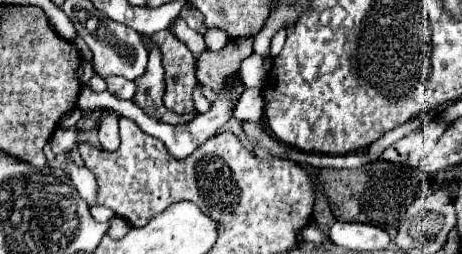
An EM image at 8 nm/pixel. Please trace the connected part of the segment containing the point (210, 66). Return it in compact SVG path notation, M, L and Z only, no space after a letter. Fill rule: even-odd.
M245 37L245 39L231 39L229 45L221 51L205 49L201 57L197 57L197 69L195 69L197 81L211 89L221 89L223 79L229 73L239 71L239 61L253 53L251 45L253 37Z

